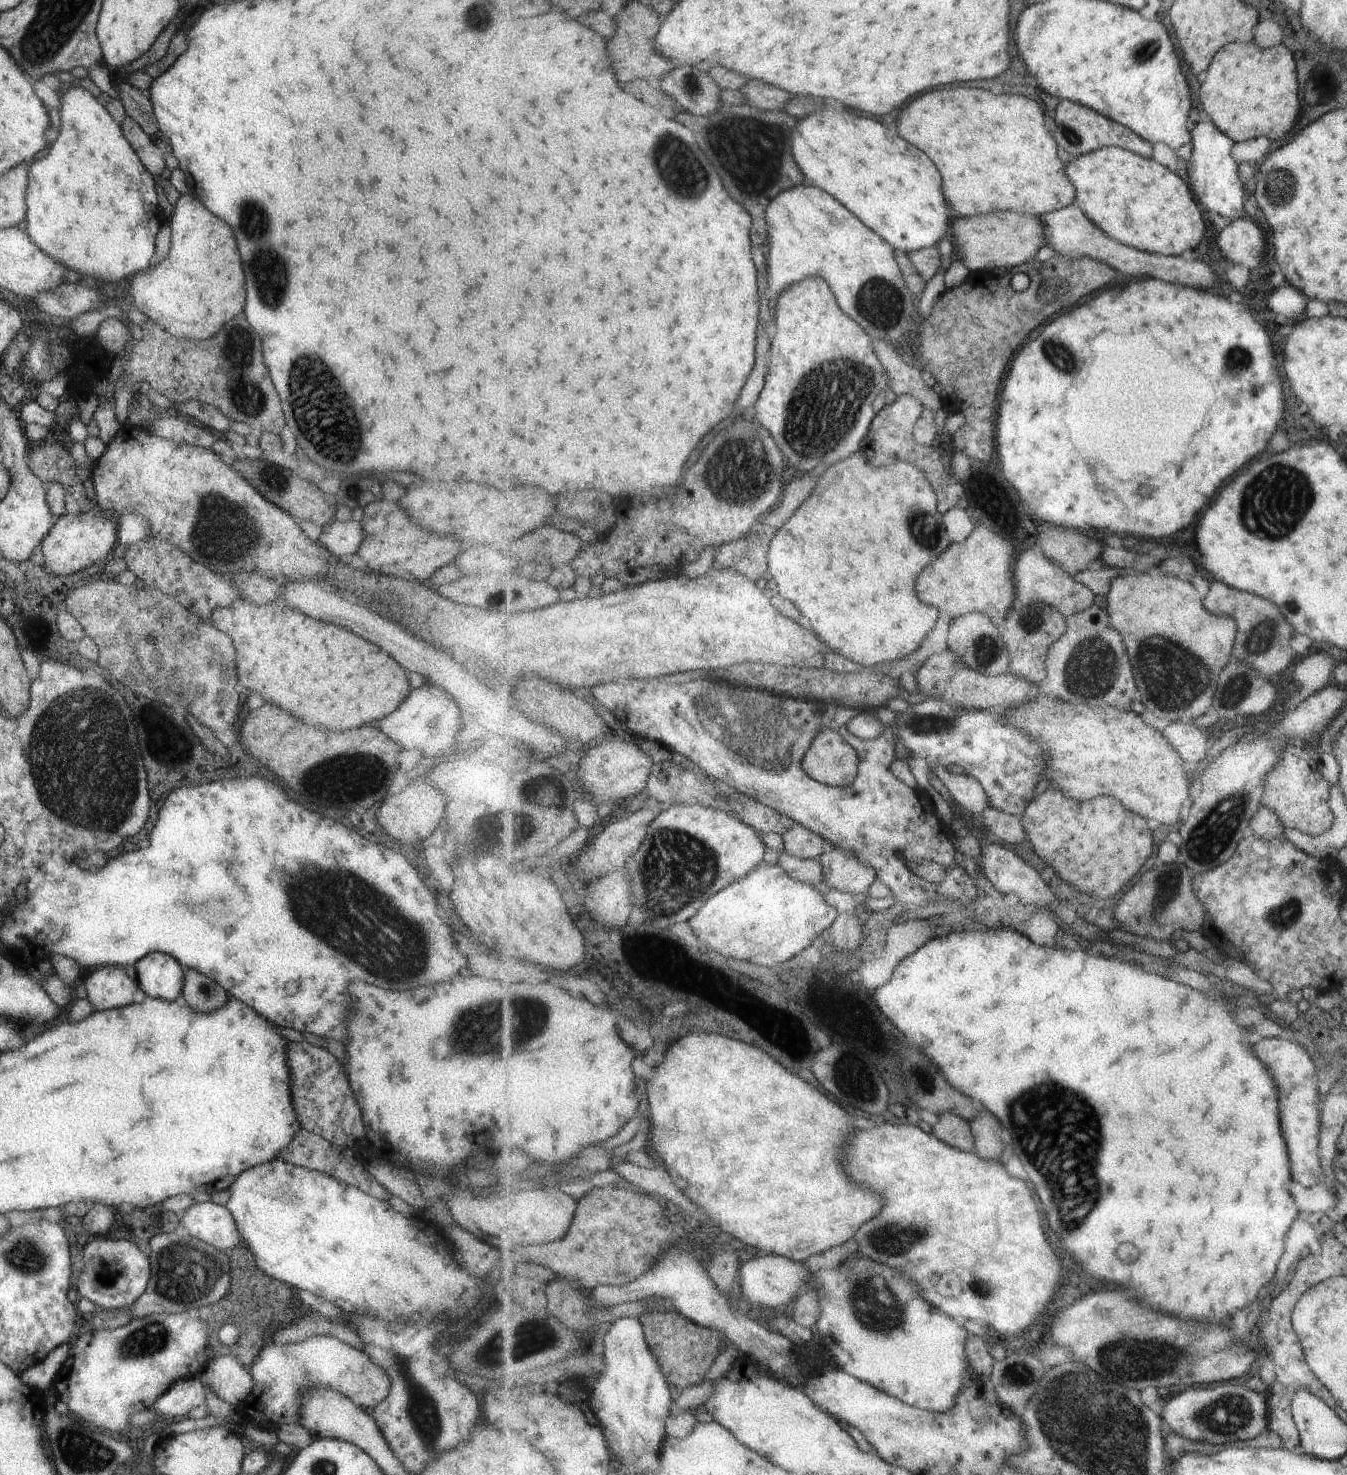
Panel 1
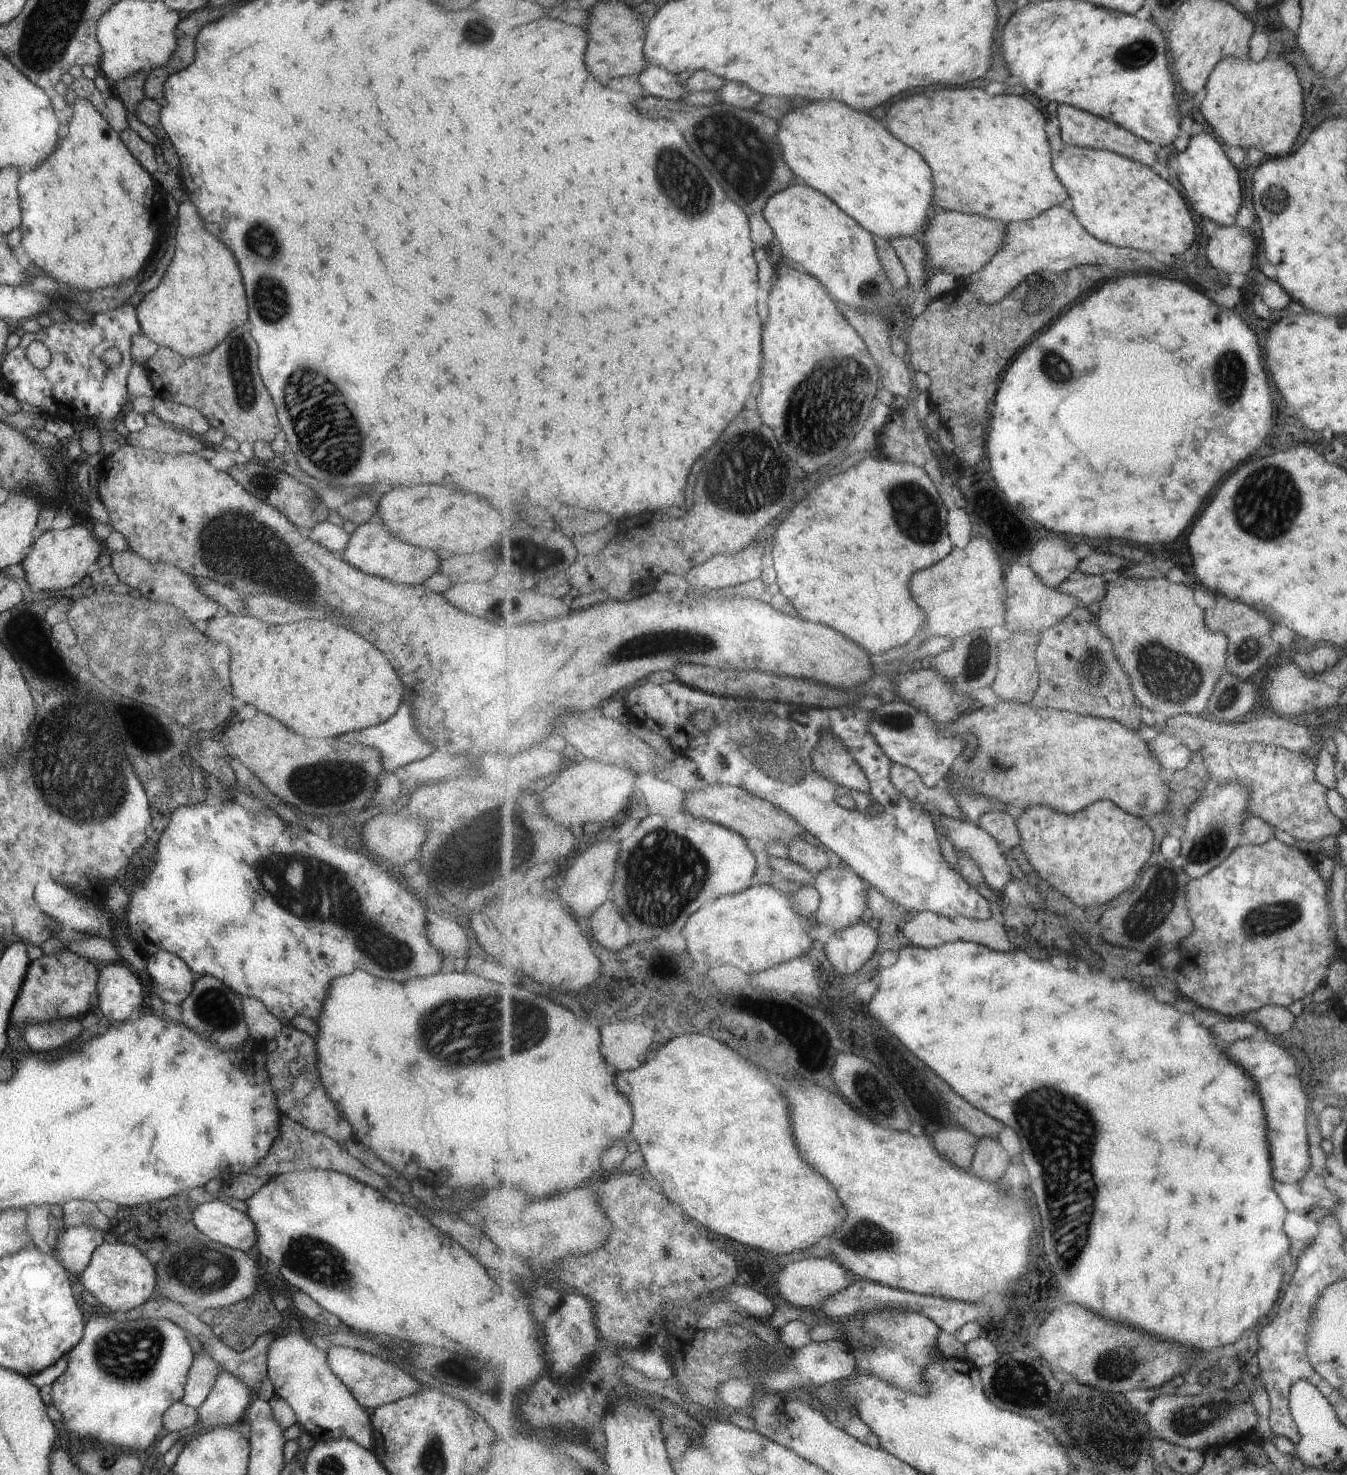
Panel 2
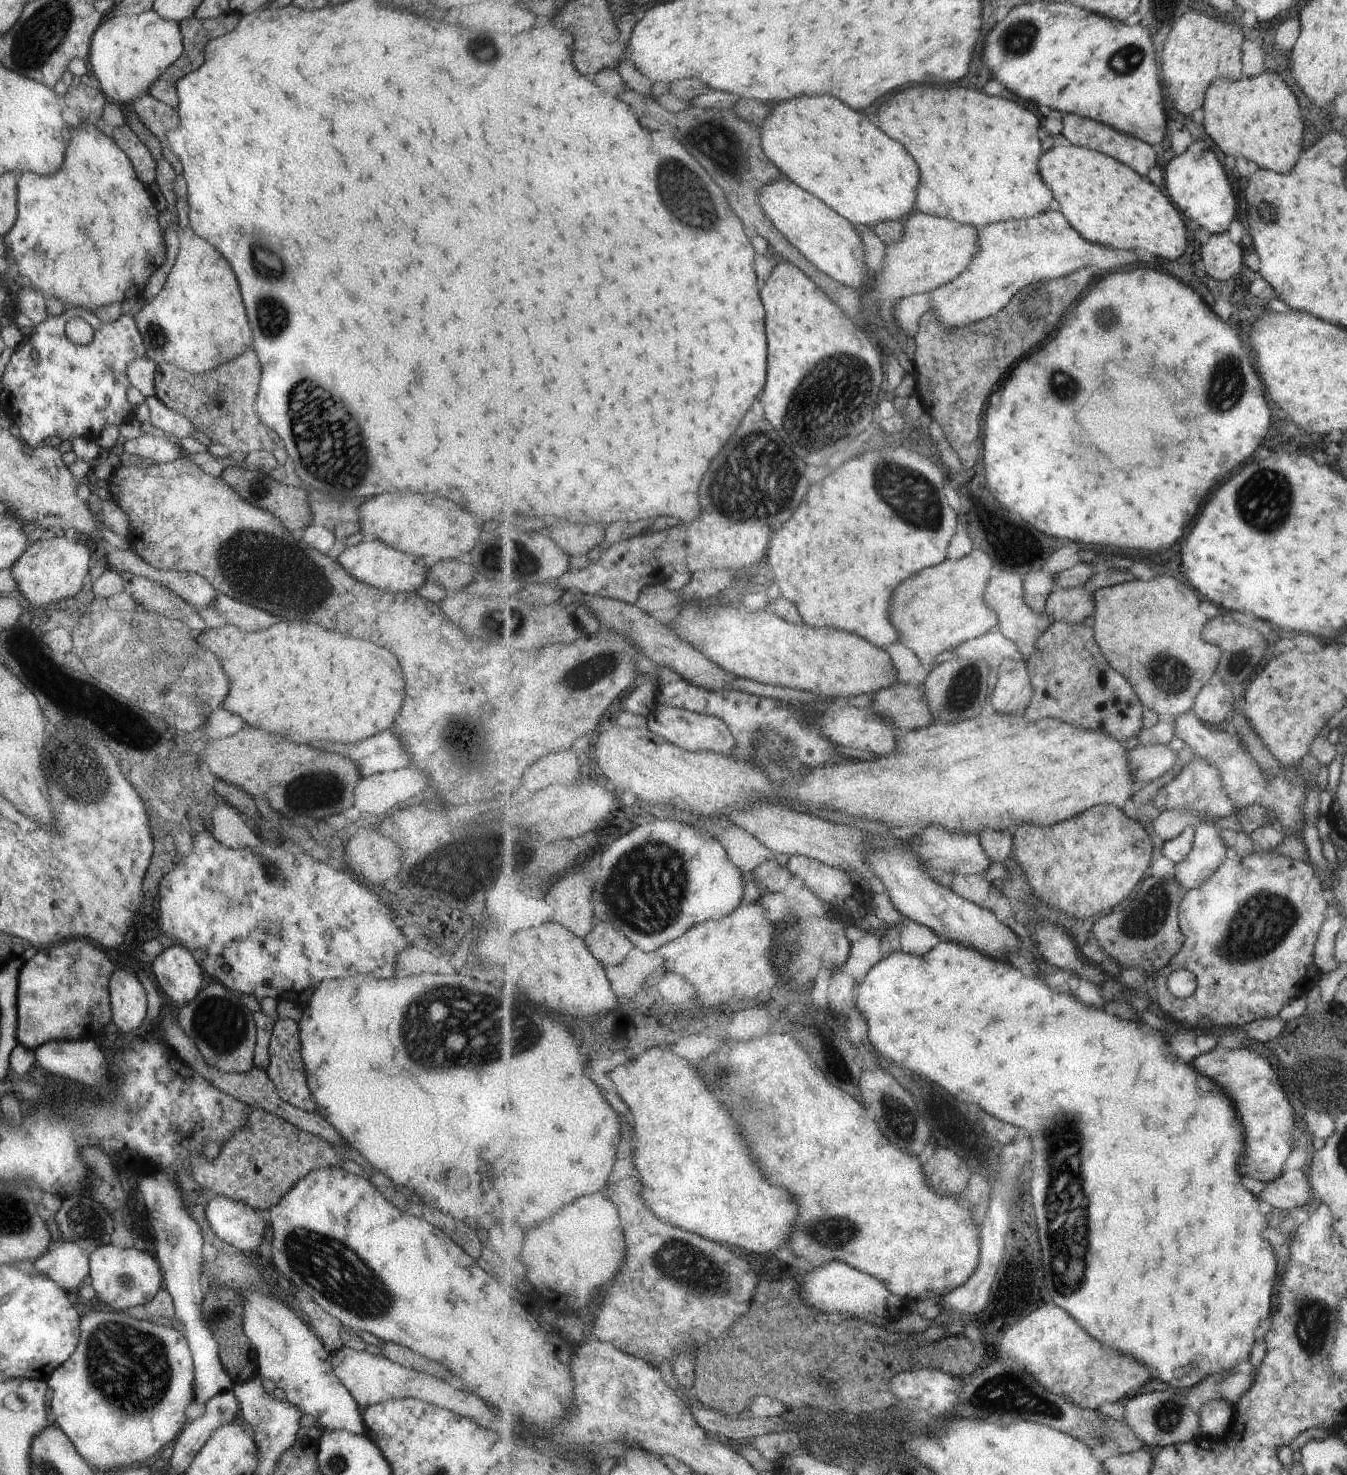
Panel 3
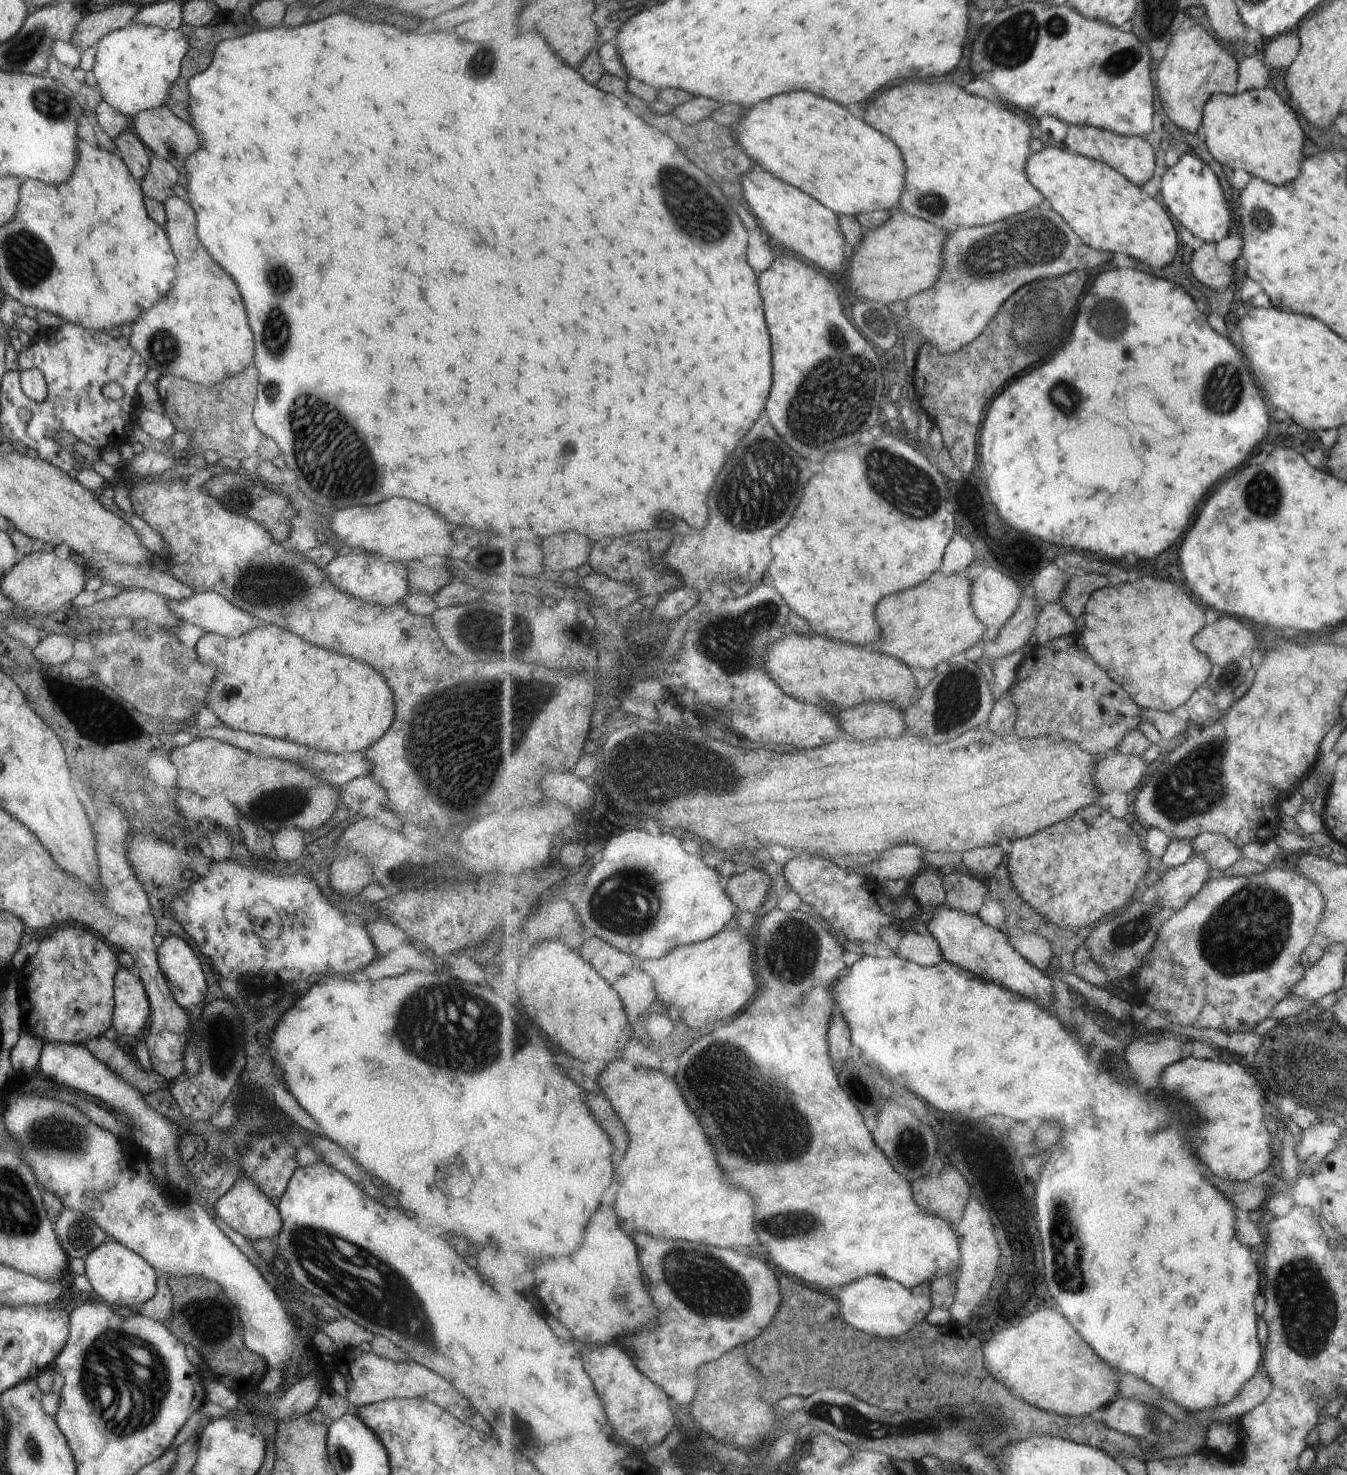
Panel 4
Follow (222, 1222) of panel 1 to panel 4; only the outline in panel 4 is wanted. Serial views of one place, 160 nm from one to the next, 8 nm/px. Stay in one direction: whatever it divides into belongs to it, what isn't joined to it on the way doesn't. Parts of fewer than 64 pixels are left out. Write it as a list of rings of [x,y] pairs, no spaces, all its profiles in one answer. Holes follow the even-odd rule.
[[[241,1175],[237,1177],[227,1192],[224,1192],[214,1203],[215,1214],[235,1232],[242,1234],[247,1240],[269,1238],[275,1240],[279,1234],[280,1216],[275,1203],[254,1183],[253,1179]]]

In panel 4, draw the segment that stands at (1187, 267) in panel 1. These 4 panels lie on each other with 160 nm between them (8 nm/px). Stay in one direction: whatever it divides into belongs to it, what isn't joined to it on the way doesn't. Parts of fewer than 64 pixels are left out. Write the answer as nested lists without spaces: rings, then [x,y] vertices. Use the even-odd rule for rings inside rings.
[[[1050,205],[1032,208],[991,226],[958,228],[949,231],[946,237],[942,248],[944,263],[934,287],[908,298],[907,317],[898,316],[901,341],[908,331],[916,331],[923,344],[930,343],[944,355],[952,355],[979,339],[1001,305],[1021,284],[1075,271],[1097,270],[1113,258],[1112,252],[1085,246]]]

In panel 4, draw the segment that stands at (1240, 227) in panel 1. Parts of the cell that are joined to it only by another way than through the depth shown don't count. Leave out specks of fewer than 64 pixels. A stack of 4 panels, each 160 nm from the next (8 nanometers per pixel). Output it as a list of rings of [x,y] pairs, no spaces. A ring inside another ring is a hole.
[[[1205,243],[1201,248],[1191,254],[1191,278],[1193,282],[1199,282],[1199,286],[1207,286],[1221,292],[1227,288],[1228,281],[1235,276],[1233,266],[1224,266],[1217,256],[1217,246],[1215,243]],[[1226,272],[1232,272],[1231,277]],[[1229,278],[1229,279],[1228,279]]]

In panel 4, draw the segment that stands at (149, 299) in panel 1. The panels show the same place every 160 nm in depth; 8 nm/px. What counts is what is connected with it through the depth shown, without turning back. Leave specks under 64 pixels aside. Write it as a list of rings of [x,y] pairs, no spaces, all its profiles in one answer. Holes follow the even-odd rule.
[[[175,195],[168,198],[163,205],[166,216],[163,228],[172,253],[177,259],[177,278],[169,294],[131,324],[132,332],[128,343],[145,362],[147,368],[157,370],[161,375],[173,375],[205,387],[218,385],[227,377],[239,374],[251,362],[254,338],[249,330],[245,307],[233,280],[209,256],[198,239],[195,213],[191,205]]]

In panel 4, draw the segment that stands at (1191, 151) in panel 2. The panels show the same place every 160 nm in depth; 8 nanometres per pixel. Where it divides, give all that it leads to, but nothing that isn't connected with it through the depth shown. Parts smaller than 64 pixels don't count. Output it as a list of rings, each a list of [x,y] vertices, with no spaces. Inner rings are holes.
[[[1183,155],[1176,165],[1162,176],[1160,192],[1165,206],[1181,225],[1193,236],[1202,239],[1205,243],[1216,243],[1231,234],[1233,218],[1229,212],[1223,188],[1215,172],[1197,156]]]

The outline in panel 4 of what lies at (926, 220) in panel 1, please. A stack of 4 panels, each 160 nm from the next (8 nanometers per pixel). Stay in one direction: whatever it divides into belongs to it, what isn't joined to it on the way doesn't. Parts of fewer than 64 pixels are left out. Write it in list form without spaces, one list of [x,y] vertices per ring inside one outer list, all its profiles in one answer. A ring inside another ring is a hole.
[[[811,92],[781,94],[750,108],[734,128],[736,139],[745,154],[765,171],[803,192],[809,192],[809,196],[815,196],[815,200],[821,200],[821,204],[833,208],[838,215],[898,210],[895,206],[899,206],[905,188],[905,160],[891,138],[873,130],[841,104]]]

